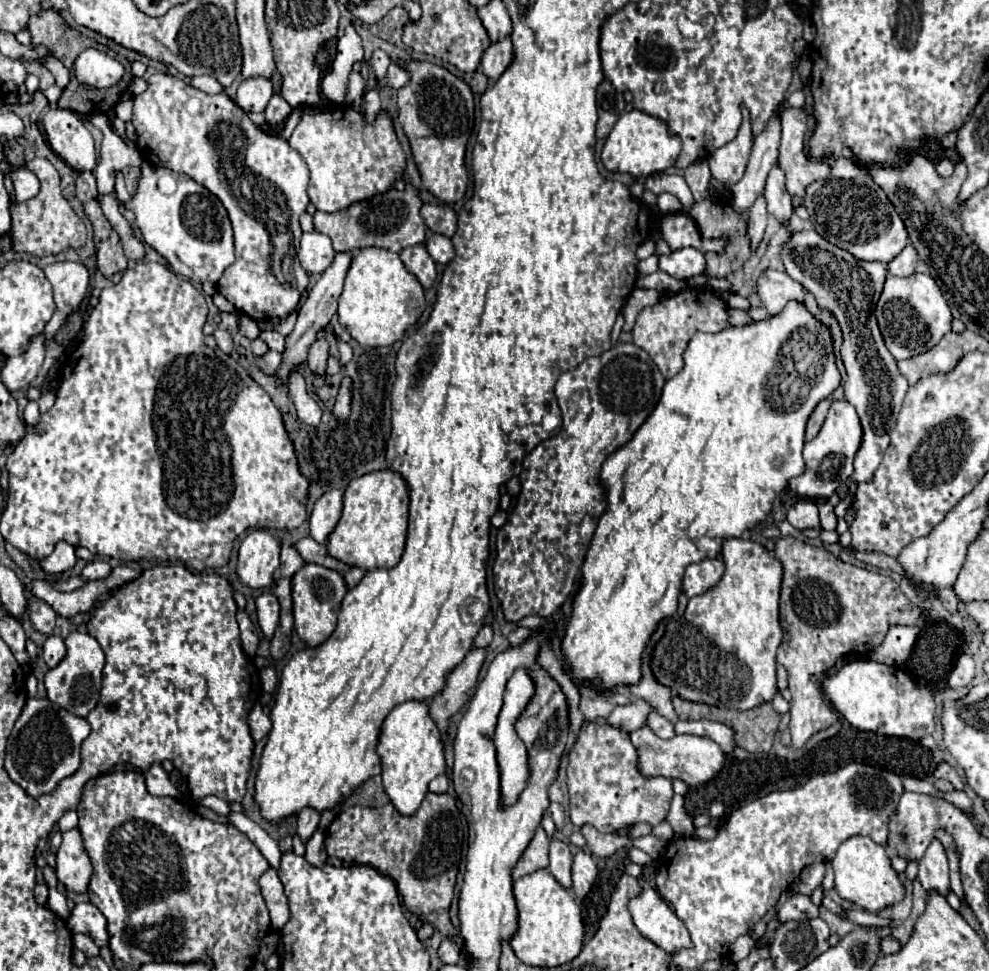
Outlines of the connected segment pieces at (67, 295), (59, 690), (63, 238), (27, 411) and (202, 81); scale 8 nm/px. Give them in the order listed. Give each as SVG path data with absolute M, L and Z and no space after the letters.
M54 262L54 264L48 264L44 272L54 288L54 302L58 306L56 314L53 314L44 329L47 347L66 320L66 316L72 310L76 310L78 304L82 302L88 290L90 276L82 262Z
M72 632L66 638L66 658L48 674L44 676L44 686L48 700L58 704L60 708L68 710L74 716L86 718L88 712L98 704L100 684L102 684L102 666L104 666L104 654L98 642L88 636L86 632Z
M34 158L32 162L26 164L26 168L38 176L42 188L40 188L38 196L34 196L26 202L14 202L12 204L10 236L14 238L14 248L20 252L44 256L44 254L58 254L66 246L72 246L72 248L84 246L84 242L86 242L84 222L74 214L68 200L62 196L60 176L58 176L56 168L44 158Z
M30 400L30 402L26 404L26 408L24 408L24 422L26 422L26 424L30 424L30 426L34 426L34 424L38 424L38 420L40 420L38 402Z
M192 76L190 78L190 84L202 92L208 92L208 94L218 94L222 92L224 88L218 84L216 78L210 78L210 76Z

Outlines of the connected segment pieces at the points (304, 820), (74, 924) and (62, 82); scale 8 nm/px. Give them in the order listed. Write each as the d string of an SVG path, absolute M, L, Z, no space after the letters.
M304 808L300 814L298 814L298 836L300 840L306 844L310 840L310 836L316 832L318 828L318 822L320 822L320 812L312 810L312 808Z
M90 902L76 904L68 918L68 928L76 934L90 936L96 946L108 946L108 930L106 930L106 918L104 914Z
M51 56L51 58L48 58L46 62L44 62L44 66L54 74L54 78L56 78L56 86L60 86L60 88L64 88L68 82L70 82L70 70L58 60L58 58L55 58L54 56Z

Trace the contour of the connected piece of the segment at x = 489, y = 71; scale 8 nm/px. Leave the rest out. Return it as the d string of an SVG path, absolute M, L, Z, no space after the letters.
M502 38L488 46L488 50L482 56L480 68L482 68L484 76L498 80L498 74L502 74L502 70L506 70L506 66L510 66L510 58L512 58L510 38Z

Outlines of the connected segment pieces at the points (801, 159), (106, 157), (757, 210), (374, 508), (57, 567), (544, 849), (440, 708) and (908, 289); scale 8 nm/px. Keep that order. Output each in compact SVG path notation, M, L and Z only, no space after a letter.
M786 108L782 112L782 144L778 166L786 176L786 190L792 196L804 198L806 188L830 176L830 164L808 154L804 140L808 132L808 116L804 108Z
M105 114L88 116L88 121L103 133L100 160L94 170L98 194L112 194L114 192L114 176L118 170L126 166L142 166L142 156L136 146L126 144L118 134L110 130L110 123Z
M760 194L760 196L754 200L754 204L750 206L750 212L748 212L748 236L750 236L750 240L752 240L752 250L756 250L758 242L760 242L762 236L764 236L766 218L768 218L766 198L764 198L764 194Z
M380 470L356 478L344 492L344 512L326 540L328 554L362 570L396 566L406 544L408 502L408 488L398 472Z
M58 542L54 552L40 560L42 568L46 574L62 574L66 570L70 570L76 564L76 554L74 554L74 546L70 546L68 542Z
M538 826L534 838L530 840L528 848L524 850L524 854L520 856L514 872L512 872L512 878L518 880L526 874L532 874L540 868L546 868L548 866L548 844L550 844L550 838L546 836L544 828Z
M472 646L466 658L446 674L444 688L430 700L430 716L438 724L442 740L448 738L450 718L466 704L466 700L474 694L478 684L478 672L482 668L486 656L486 648Z
M888 274L884 290L876 304L876 320L890 354L896 360L906 360L936 346L942 336L950 332L952 314L940 286L930 274L912 274L908 278Z

